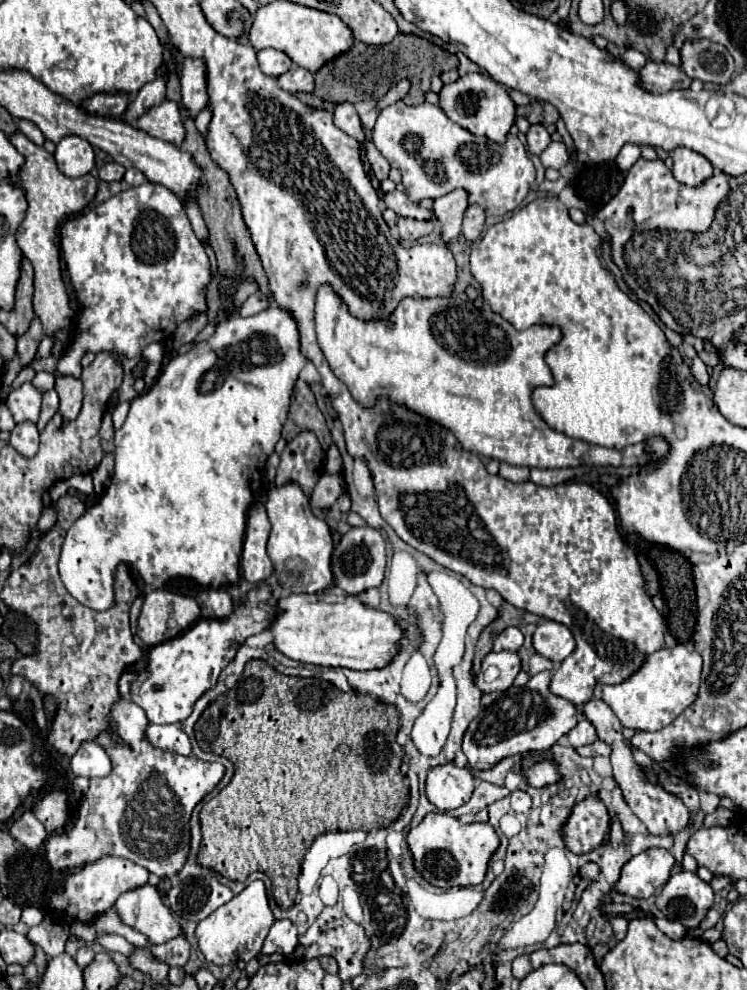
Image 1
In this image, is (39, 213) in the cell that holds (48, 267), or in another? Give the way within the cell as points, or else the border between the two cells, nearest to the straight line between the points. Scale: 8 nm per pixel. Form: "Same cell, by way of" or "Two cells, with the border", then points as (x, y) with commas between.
Same cell, by way of (47, 267), (46, 255)

